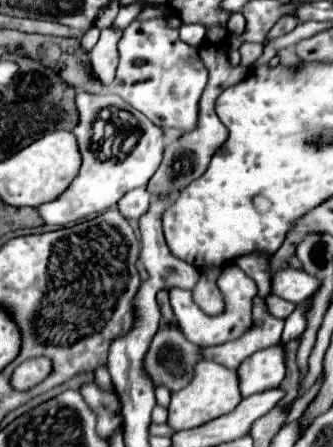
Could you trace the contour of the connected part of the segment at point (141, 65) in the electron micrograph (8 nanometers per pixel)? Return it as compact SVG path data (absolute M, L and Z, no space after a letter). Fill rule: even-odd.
M154 18L154 20L146 20L146 22L132 22L122 32L122 38L118 42L118 54L120 54L120 62L118 62L116 78L106 88L110 94L120 96L124 102L128 102L134 110L142 112L156 126L168 126L168 128L178 128L178 130L192 130L196 126L198 98L206 86L208 70L200 62L198 50L184 44L178 38L178 30L168 30L164 26L164 18Z

